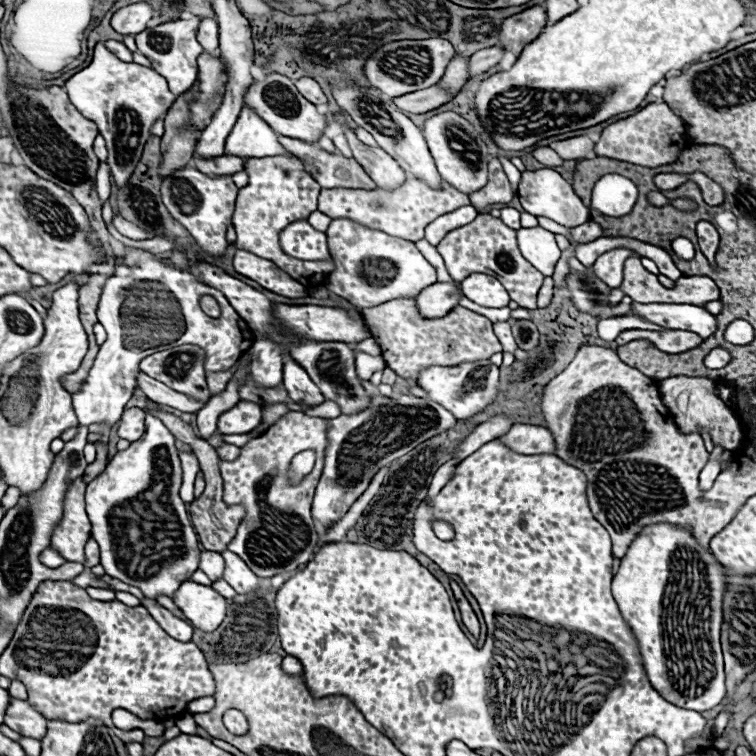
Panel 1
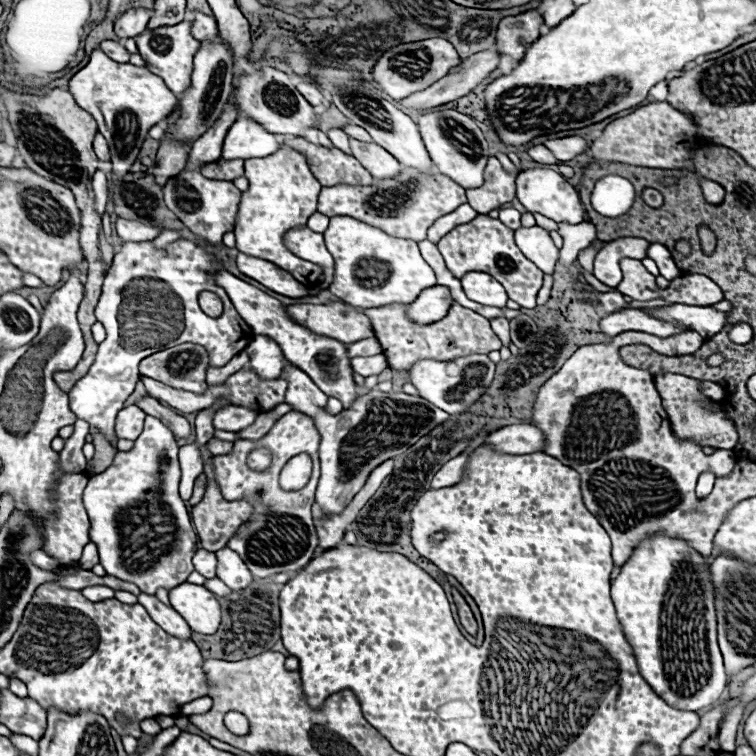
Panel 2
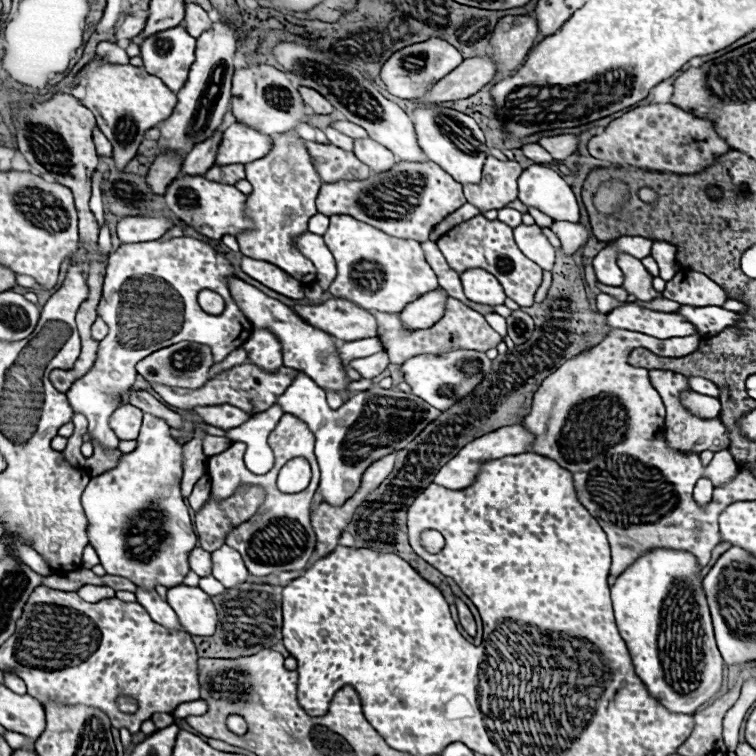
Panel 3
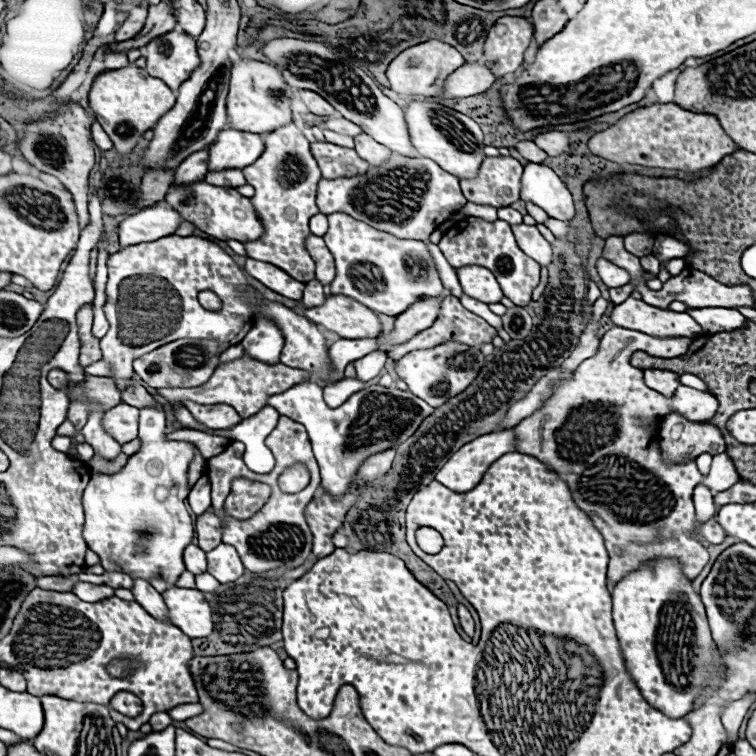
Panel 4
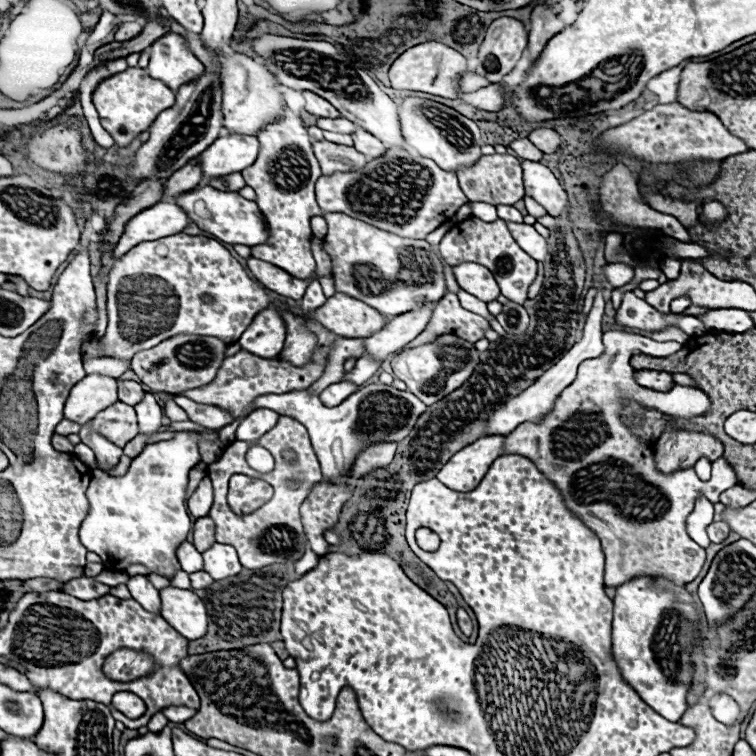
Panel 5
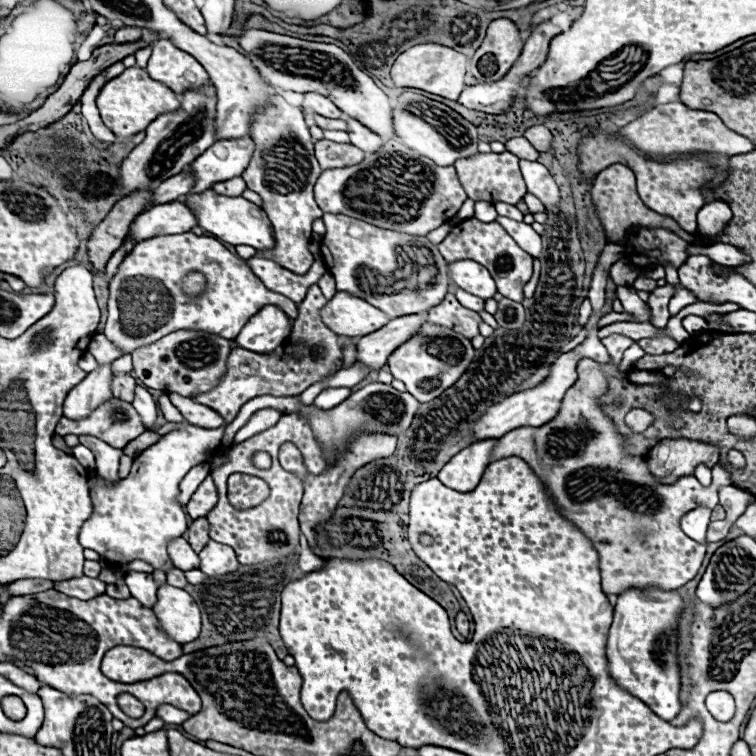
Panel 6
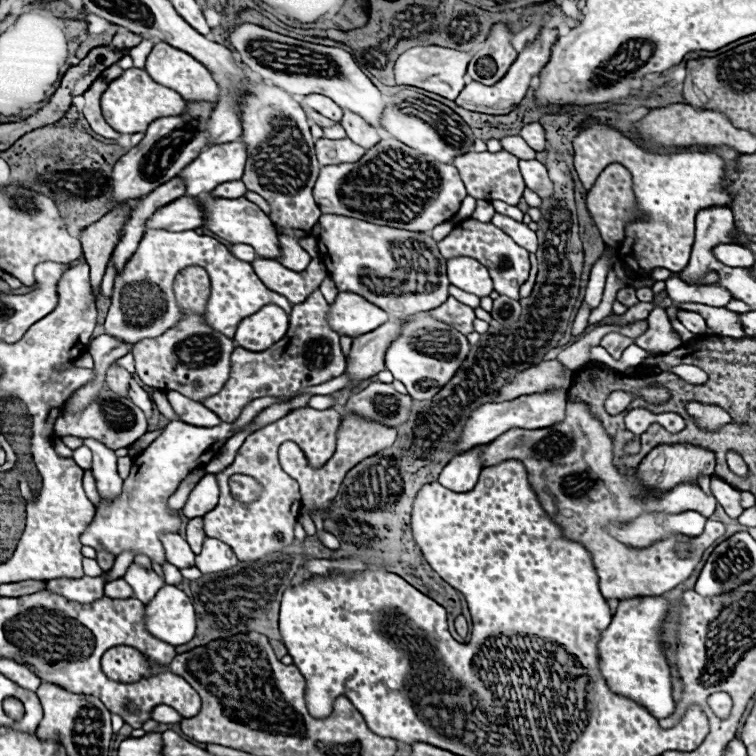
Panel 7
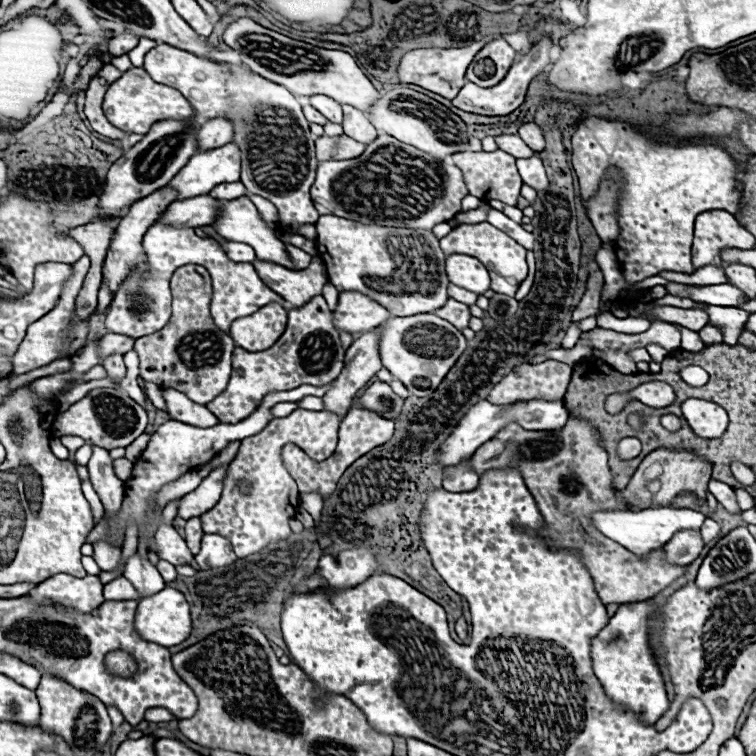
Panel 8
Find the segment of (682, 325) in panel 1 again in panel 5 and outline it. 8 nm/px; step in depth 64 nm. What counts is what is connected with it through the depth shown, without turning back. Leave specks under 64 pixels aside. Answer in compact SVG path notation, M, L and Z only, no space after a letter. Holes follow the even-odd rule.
M720 308L710 310L704 316L698 316L708 332L746 332L748 328L754 328L754 322L748 312L738 308Z

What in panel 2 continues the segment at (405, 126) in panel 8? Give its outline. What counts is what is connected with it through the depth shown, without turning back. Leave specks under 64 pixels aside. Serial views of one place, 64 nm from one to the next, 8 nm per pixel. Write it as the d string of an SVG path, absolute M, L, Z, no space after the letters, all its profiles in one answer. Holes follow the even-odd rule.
M440 112L420 114L418 128L432 162L442 174L450 176L462 188L478 188L484 184L484 168L488 156L472 158L454 148L440 128Z

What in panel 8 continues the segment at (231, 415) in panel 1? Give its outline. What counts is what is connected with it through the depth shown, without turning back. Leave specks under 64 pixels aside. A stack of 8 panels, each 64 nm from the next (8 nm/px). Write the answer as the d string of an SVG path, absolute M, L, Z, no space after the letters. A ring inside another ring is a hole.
M164 388L162 394L166 400L166 412L170 414L170 418L192 426L216 426L218 420L216 416L212 416L212 412L208 412L206 406L188 400L188 396L184 396L182 392L176 392L174 388Z

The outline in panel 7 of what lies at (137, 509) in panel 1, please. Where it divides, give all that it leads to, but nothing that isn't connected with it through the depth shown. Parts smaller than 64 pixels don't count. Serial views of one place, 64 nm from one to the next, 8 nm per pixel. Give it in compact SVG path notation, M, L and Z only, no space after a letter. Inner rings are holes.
M132 378L132 384L130 384L130 388L128 388L128 394L130 394L130 398L132 398L132 402L138 406L138 408L142 408L144 410L144 414L146 416L150 416L150 396L148 396L148 392ZM172 420L166 424L162 434L140 454L134 458L134 466L130 476L124 480L122 494L114 500L102 500L96 508L96 516L92 524L80 536L84 546L92 546L94 550L108 550L118 556L124 550L132 550L134 554L146 554L152 562L166 562L162 542L158 540L164 532L178 532L180 514L168 512L168 498L176 492L178 484L200 464L208 464L218 450L224 446L228 438L244 430L258 430L254 422L234 428L228 422L220 422L214 428L198 428L180 420Z

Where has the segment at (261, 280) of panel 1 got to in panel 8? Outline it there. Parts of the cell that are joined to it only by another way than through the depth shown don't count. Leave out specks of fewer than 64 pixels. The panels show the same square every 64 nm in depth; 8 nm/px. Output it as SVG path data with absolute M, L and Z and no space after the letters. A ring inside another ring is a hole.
M312 258L310 266L300 272L300 270L288 270L280 264L272 264L272 262L262 262L262 260L256 260L254 262L254 268L258 272L258 276L264 280L266 286L270 286L276 294L280 294L288 304L292 306L300 306L300 304L306 304L310 302L310 298L314 296L320 296L322 294L322 286L328 282L328 276L326 276L326 268L324 268L324 262L320 258Z

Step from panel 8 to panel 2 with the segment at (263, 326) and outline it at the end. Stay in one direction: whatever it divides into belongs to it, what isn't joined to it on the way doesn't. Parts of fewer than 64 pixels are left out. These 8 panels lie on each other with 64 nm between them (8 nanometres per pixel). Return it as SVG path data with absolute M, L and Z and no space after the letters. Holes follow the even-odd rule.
M256 334L244 350L250 356L250 368L258 372L262 378L274 380L280 376L282 366L284 366L282 364L284 354L280 352L280 346L272 342L268 336Z

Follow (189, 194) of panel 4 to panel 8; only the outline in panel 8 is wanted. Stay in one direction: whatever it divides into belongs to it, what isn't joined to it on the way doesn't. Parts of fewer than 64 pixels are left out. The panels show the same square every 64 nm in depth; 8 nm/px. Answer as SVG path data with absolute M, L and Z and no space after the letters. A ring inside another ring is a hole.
M248 196L224 202L222 212L214 222L214 228L226 240L252 244L258 260L274 262L292 270L292 260L288 260L286 244L278 240L274 236L274 230L262 222L256 206L250 202Z

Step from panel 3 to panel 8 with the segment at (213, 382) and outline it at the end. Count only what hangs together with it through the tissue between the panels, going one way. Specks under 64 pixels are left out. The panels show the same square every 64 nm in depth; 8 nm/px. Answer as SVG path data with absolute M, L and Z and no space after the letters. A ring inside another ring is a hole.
M316 296L308 304L288 310L288 328L272 348L264 352L248 352L236 346L228 388L206 406L218 422L236 424L248 418L268 392L294 390L302 384L324 386L334 382L344 366L344 354L346 350L342 348L340 334L332 324L332 312L324 298Z

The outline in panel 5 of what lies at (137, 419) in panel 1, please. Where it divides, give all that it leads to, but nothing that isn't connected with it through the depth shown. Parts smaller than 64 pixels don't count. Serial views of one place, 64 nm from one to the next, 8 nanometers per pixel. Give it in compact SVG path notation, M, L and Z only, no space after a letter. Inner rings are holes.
M116 402L96 414L96 418L90 422L96 432L100 432L104 438L112 440L112 444L124 448L132 438L138 436L138 420L132 406L124 402Z

